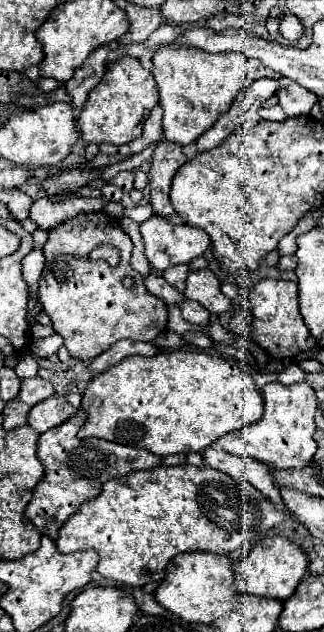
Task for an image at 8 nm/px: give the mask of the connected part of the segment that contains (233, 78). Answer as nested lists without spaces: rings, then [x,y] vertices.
[[[160,47],[152,61],[152,75],[164,109],[164,137],[178,145],[194,143],[222,113],[228,111],[234,97],[256,79],[280,79],[280,73],[266,69],[260,61],[242,53],[206,53],[192,47]]]

